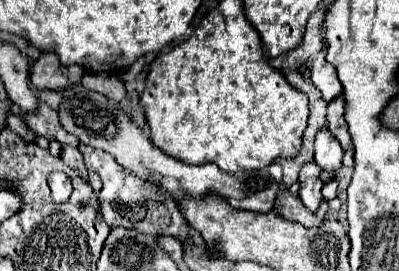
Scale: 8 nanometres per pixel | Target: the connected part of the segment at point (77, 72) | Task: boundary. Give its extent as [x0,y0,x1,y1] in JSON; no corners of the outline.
[30,52,84,90]

